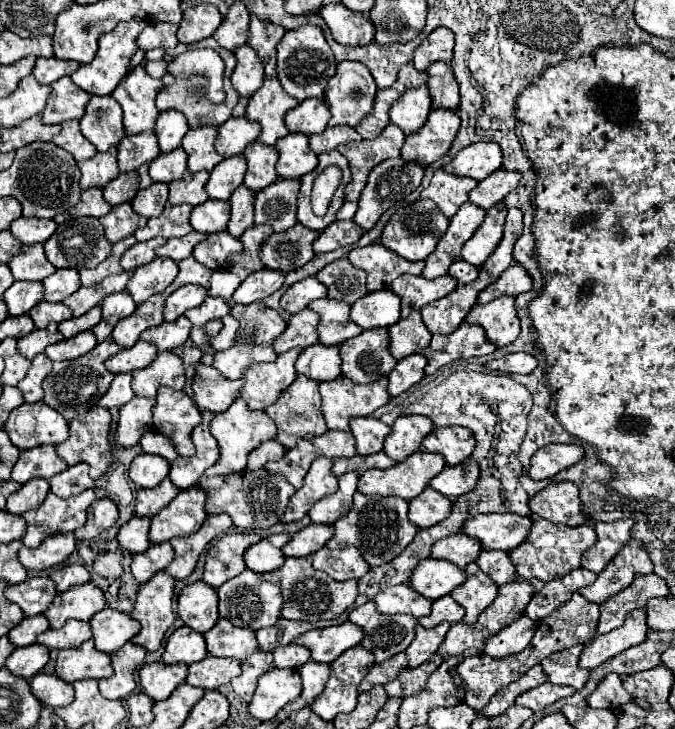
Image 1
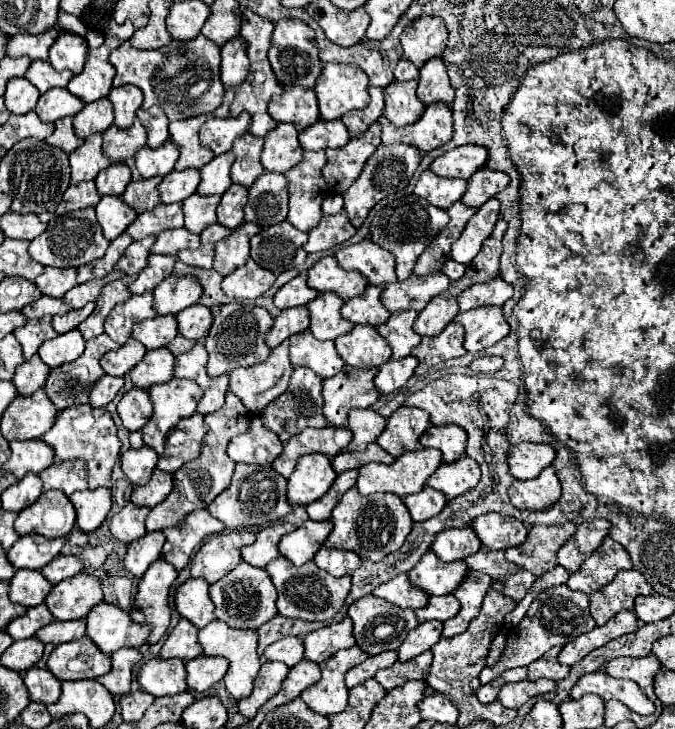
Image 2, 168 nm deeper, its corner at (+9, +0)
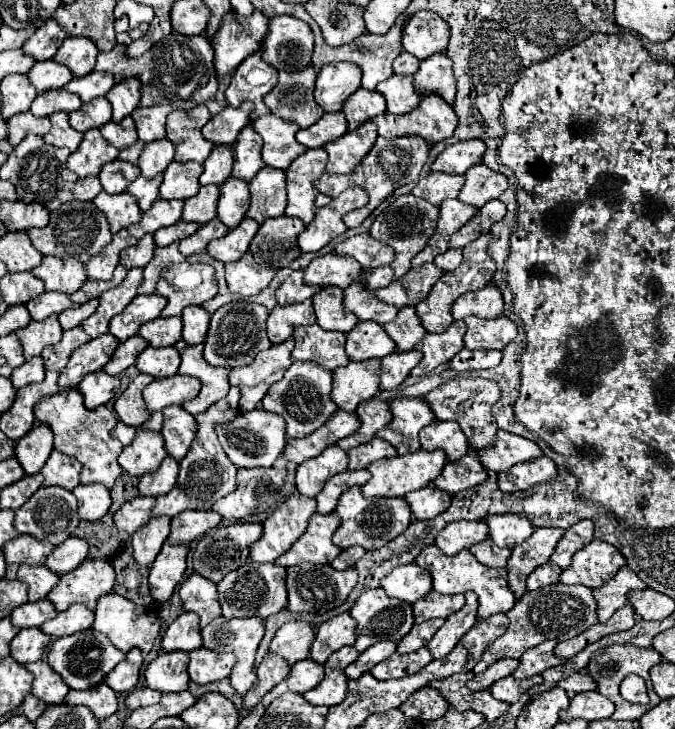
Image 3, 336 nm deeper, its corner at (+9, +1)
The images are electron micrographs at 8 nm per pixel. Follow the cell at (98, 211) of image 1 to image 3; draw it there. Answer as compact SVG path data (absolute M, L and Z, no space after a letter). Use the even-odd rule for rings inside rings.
M85 177L85 179L79 179L71 191L71 199L77 199L77 201L91 201L95 199L95 195L101 191L101 183L99 183L99 177Z

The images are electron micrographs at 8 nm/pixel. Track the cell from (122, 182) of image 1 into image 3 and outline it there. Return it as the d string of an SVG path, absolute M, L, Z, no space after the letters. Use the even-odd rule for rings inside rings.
M111 161L107 165L103 165L101 173L99 173L99 179L101 179L101 185L107 193L123 193L127 191L129 183L139 175L139 167L137 165L131 165L127 161Z

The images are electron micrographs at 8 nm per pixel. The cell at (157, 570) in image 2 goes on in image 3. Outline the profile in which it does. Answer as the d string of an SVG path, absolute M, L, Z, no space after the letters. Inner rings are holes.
M165 543L149 569L149 591L155 603L167 603L185 573L189 547Z

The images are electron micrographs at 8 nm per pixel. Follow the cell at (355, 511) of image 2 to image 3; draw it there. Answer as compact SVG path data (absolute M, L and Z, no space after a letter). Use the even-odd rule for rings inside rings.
M361 487L347 489L335 507L335 513L341 517L341 525L333 535L333 543L339 549L347 549L353 545L365 547L365 551L373 551L401 535L411 523L411 511L407 501L401 497L363 497Z

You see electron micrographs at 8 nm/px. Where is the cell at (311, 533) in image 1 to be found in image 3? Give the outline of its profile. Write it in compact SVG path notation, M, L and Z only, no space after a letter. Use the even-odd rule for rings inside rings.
M335 513L329 515L313 515L309 519L307 531L297 539L297 543L285 551L275 563L281 567L297 565L301 561L311 561L311 563L331 563L341 551L339 547L333 545L331 537L335 529L339 527L339 517Z

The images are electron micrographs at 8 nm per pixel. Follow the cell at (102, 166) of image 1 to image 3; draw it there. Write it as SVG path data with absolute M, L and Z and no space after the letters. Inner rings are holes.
M91 129L85 133L77 151L73 151L67 159L67 167L79 177L99 175L101 167L109 161L117 159L117 149L111 147L99 133L99 129Z

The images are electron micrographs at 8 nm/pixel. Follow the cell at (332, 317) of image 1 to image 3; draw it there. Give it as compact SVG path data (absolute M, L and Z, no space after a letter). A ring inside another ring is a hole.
M323 287L317 295L313 295L313 307L317 325L327 331L349 333L357 325L355 315L343 313L343 289L339 287Z

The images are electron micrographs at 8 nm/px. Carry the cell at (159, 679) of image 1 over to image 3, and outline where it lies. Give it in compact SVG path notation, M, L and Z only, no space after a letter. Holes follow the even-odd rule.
M183 651L161 653L145 669L147 687L161 691L161 693L185 691L189 683L187 663L189 663L189 655Z

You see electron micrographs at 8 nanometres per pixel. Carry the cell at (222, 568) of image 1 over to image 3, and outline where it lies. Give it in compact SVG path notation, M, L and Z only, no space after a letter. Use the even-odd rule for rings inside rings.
M235 523L229 527L219 527L209 531L199 543L193 553L193 565L195 571L203 577L207 577L213 583L219 583L229 571L235 571L241 567L249 557L249 547L261 537L263 527L259 523Z

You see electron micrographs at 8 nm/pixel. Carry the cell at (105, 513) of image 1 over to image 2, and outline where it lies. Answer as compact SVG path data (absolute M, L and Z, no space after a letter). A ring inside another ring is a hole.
M107 488L73 492L69 496L69 500L73 502L73 506L77 510L79 528L87 534L97 530L111 510L111 490L107 490Z

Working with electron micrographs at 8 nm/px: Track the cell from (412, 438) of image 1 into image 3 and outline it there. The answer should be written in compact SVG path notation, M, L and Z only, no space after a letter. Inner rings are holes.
M401 397L391 403L391 413L393 419L387 427L383 427L377 437L393 443L399 455L413 453L421 449L417 433L435 421L433 411L429 409L429 403L423 397Z

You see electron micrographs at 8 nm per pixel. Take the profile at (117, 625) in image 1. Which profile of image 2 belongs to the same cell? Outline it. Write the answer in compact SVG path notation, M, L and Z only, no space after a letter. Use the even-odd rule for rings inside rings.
M101 602L87 614L87 636L105 652L113 654L123 646L141 648L151 634L149 624L137 624L129 612L123 612L115 604Z

